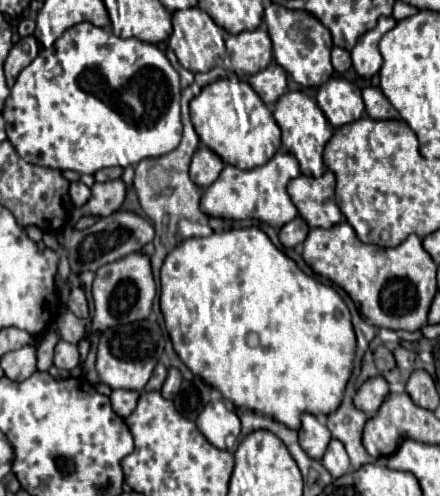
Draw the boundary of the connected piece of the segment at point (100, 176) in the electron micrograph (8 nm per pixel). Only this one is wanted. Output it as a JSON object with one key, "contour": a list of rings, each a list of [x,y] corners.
{"contour":[[[108,167],[108,169],[100,169],[98,173],[94,173],[96,181],[110,181],[110,179],[118,179],[122,175],[122,167]]]}

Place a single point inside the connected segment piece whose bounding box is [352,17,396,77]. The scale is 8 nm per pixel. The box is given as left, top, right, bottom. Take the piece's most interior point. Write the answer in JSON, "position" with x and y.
{"position":[366,57]}

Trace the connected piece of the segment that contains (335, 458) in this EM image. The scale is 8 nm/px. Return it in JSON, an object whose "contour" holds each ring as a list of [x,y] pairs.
{"contour":[[[332,439],[328,443],[328,449],[326,449],[324,457],[322,457],[322,463],[332,473],[332,477],[340,477],[340,475],[348,473],[350,459],[348,459],[348,453],[346,453],[344,445],[338,439]]]}

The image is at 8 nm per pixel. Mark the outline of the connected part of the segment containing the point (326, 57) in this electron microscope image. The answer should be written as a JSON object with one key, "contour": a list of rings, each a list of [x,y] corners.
{"contour":[[[270,3],[264,9],[264,23],[274,45],[274,59],[284,71],[292,75],[296,83],[302,87],[318,87],[334,75],[334,67],[330,63],[330,51],[334,47],[332,35],[312,13],[292,11],[280,7],[278,3]]]}

